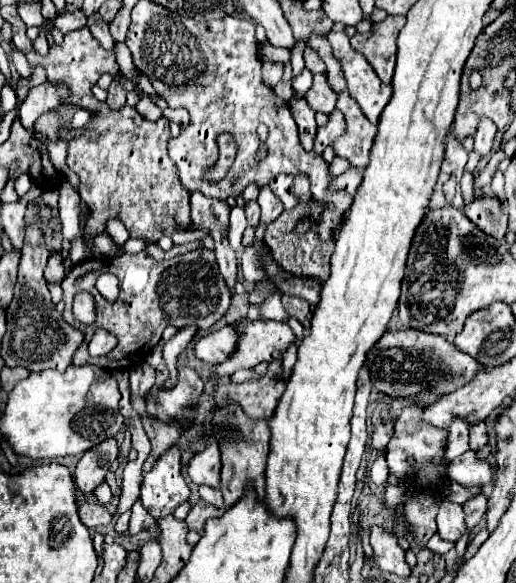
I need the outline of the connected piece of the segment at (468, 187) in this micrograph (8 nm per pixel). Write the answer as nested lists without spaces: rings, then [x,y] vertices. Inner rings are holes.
[[[467,169],[464,170],[460,184],[464,199],[464,205],[470,204],[475,197],[473,190],[473,175]]]

